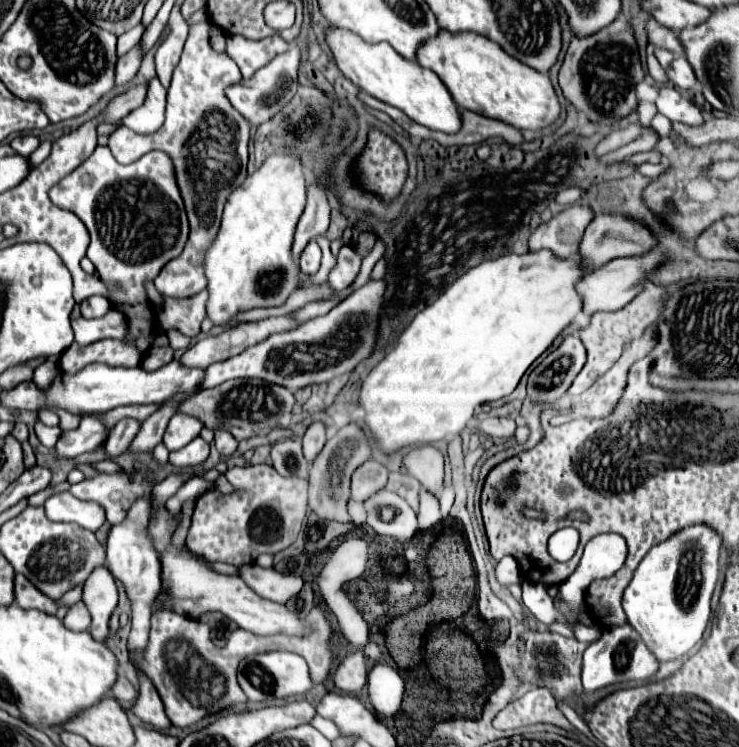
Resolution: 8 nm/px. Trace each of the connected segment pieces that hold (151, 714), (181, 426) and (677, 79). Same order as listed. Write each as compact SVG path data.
M134 663L134 669L136 669L136 675L138 675L138 681L140 681L140 695L138 695L138 701L134 705L134 713L150 727L154 729L166 729L170 727L172 723L168 721L166 713L164 713L164 707L162 707L162 699L156 691L156 687L152 685L152 681L148 681L148 677L144 677L140 665Z
M178 413L170 419L168 429L164 433L164 443L168 447L168 451L176 451L182 449L184 445L188 445L194 437L200 435L200 421L196 421L196 417L186 417L186 413Z
M674 57L674 61L666 69L666 75L680 89L690 89L696 83L696 77L694 77L692 67L686 61L686 57Z

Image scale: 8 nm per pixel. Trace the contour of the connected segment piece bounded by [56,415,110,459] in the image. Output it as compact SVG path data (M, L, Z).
M84 415L82 423L74 431L64 431L56 443L56 451L60 459L74 459L80 453L94 451L100 447L110 431L104 429L100 415Z

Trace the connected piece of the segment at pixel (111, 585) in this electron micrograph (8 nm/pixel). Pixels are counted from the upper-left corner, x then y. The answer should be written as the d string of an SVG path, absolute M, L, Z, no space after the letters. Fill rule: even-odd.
M105 566L96 569L82 587L82 601L92 615L90 633L96 641L106 643L108 639L108 619L118 603L118 589Z

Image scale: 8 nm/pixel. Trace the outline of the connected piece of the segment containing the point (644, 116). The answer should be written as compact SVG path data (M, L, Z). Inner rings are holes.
M642 101L642 103L638 105L638 115L640 115L640 123L642 123L642 125L648 125L650 119L656 115L656 107L654 107L654 103L646 103L646 101Z

